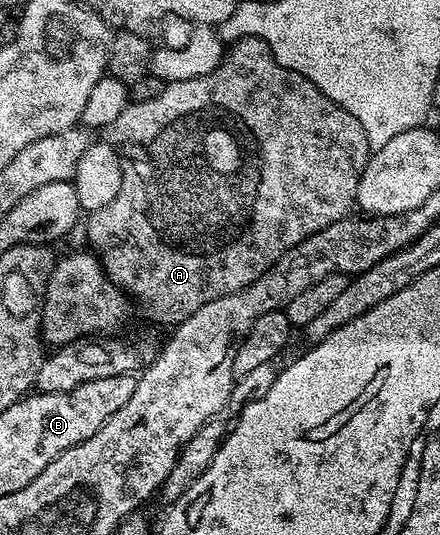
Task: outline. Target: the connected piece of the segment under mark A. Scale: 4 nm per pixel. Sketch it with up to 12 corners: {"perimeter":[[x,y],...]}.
{"perimeter":[[257,38],[114,120],[89,247],[185,322],[349,217],[366,128]]}

